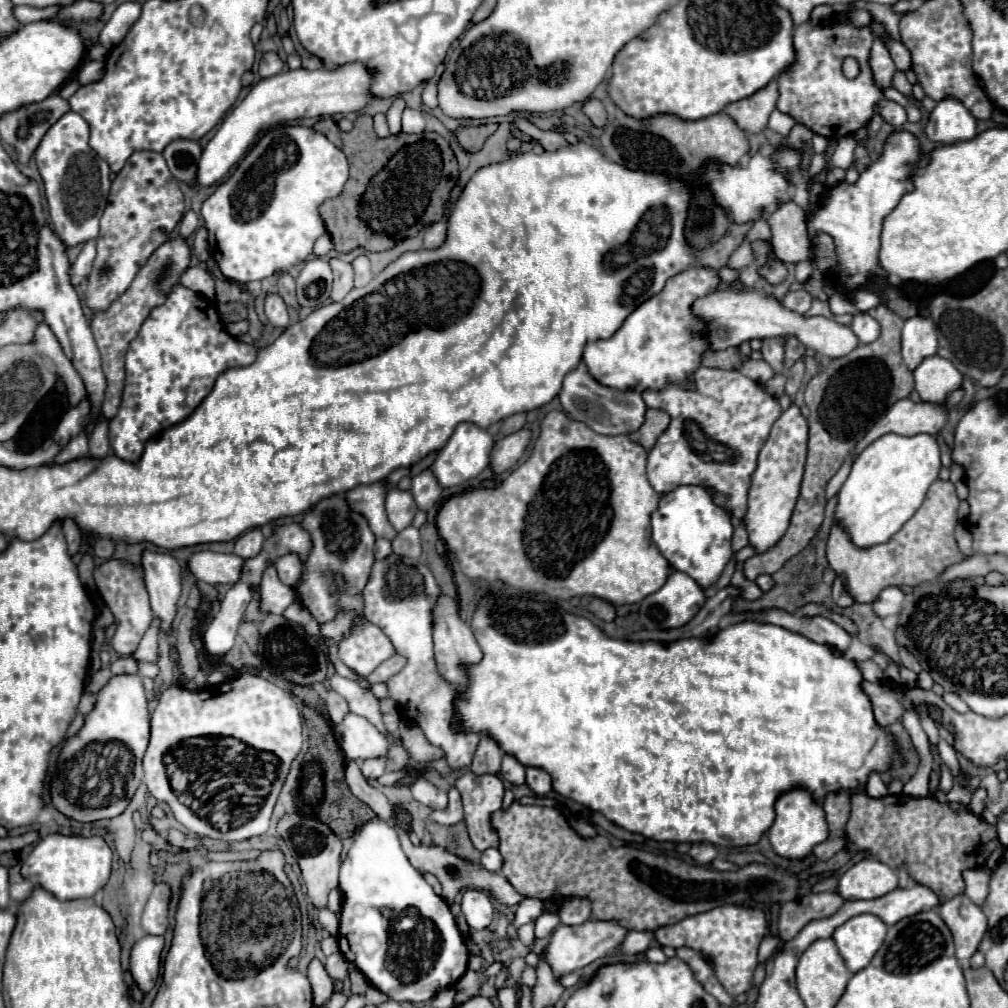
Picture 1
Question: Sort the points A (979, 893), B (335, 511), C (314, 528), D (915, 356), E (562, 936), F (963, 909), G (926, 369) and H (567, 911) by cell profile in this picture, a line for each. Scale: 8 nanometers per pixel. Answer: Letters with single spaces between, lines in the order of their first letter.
A
B C
D
E
F
G
H

